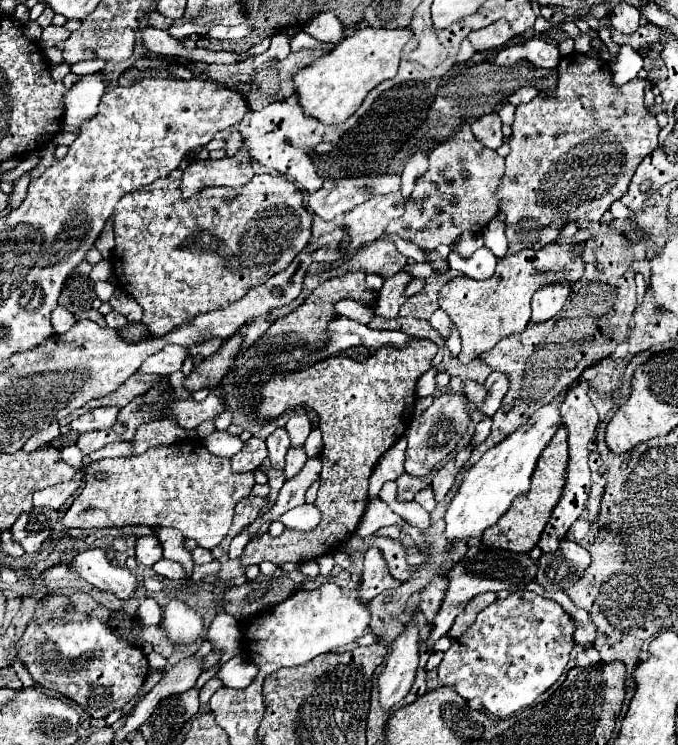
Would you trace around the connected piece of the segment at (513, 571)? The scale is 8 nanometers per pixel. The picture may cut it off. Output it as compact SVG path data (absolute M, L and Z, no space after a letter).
M485 545L479 547L469 547L467 555L463 557L463 561L459 561L451 571L449 571L449 589L445 593L441 611L435 617L435 623L431 625L431 637L427 643L435 643L439 637L443 637L455 617L465 609L465 605L479 593L485 591L517 591L523 585L535 581L535 573L537 573L537 563L529 557L529 553L513 553L513 551L501 551L501 549L487 549Z

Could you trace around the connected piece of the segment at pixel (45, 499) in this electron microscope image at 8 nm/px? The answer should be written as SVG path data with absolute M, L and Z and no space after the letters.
M73 479L73 481L67 481L67 483L57 483L53 487L45 487L45 489L39 489L33 493L33 503L35 505L47 505L51 509L61 509L69 497L73 497L79 489L81 481L79 479Z

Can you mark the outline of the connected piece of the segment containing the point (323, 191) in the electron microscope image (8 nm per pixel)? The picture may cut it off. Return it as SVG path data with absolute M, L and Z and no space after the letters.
M377 175L377 177L349 177L349 179L327 179L317 193L309 195L309 207L321 219L335 219L355 205L369 201L373 195L385 195L401 187L399 175Z

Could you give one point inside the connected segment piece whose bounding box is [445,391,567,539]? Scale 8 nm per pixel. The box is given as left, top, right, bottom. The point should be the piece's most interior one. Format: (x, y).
(488, 489)

